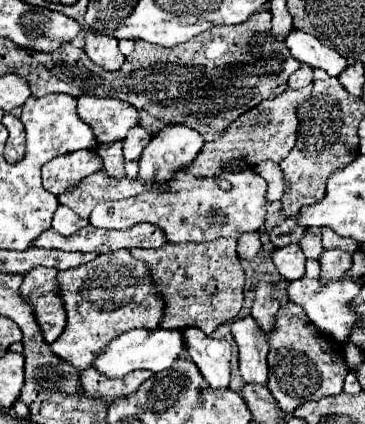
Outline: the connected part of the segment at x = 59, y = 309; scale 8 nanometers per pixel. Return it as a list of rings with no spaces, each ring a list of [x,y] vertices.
[[[33,268],[25,274],[19,288],[21,298],[33,306],[35,320],[41,328],[43,340],[51,344],[67,326],[67,314],[59,296],[59,282],[55,268]]]

